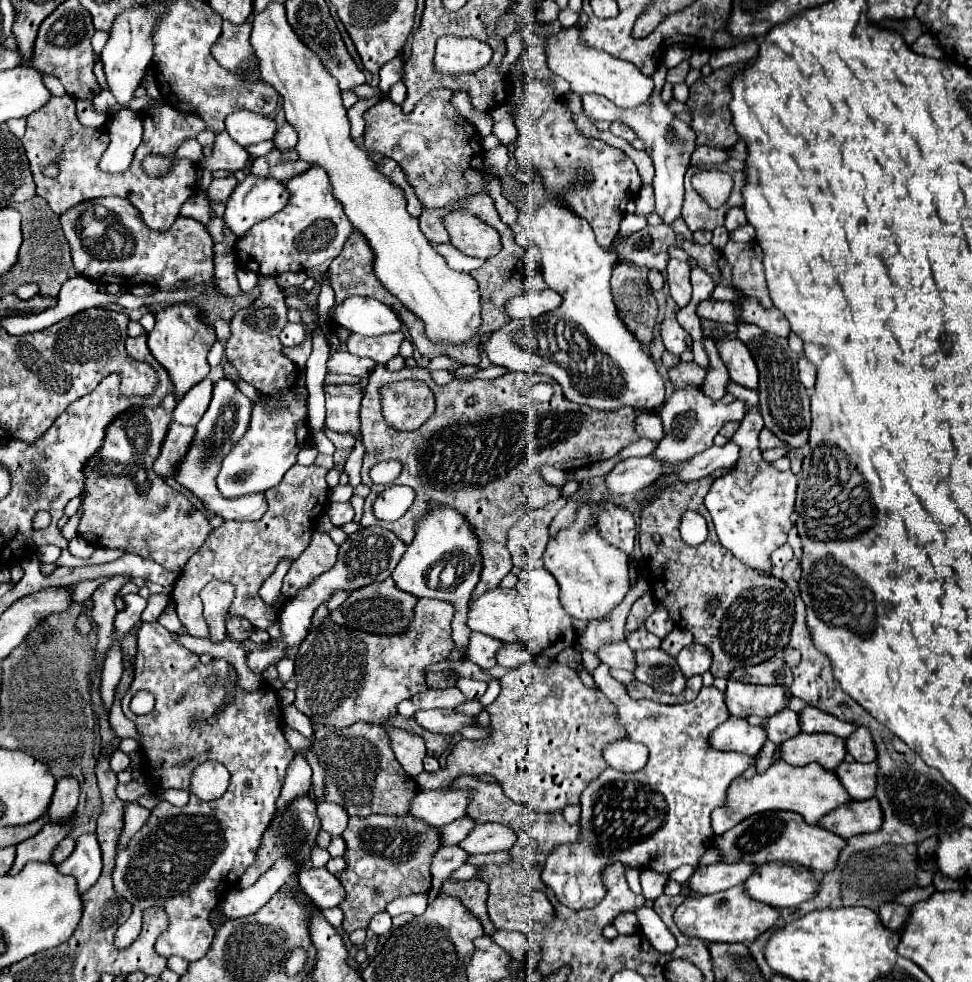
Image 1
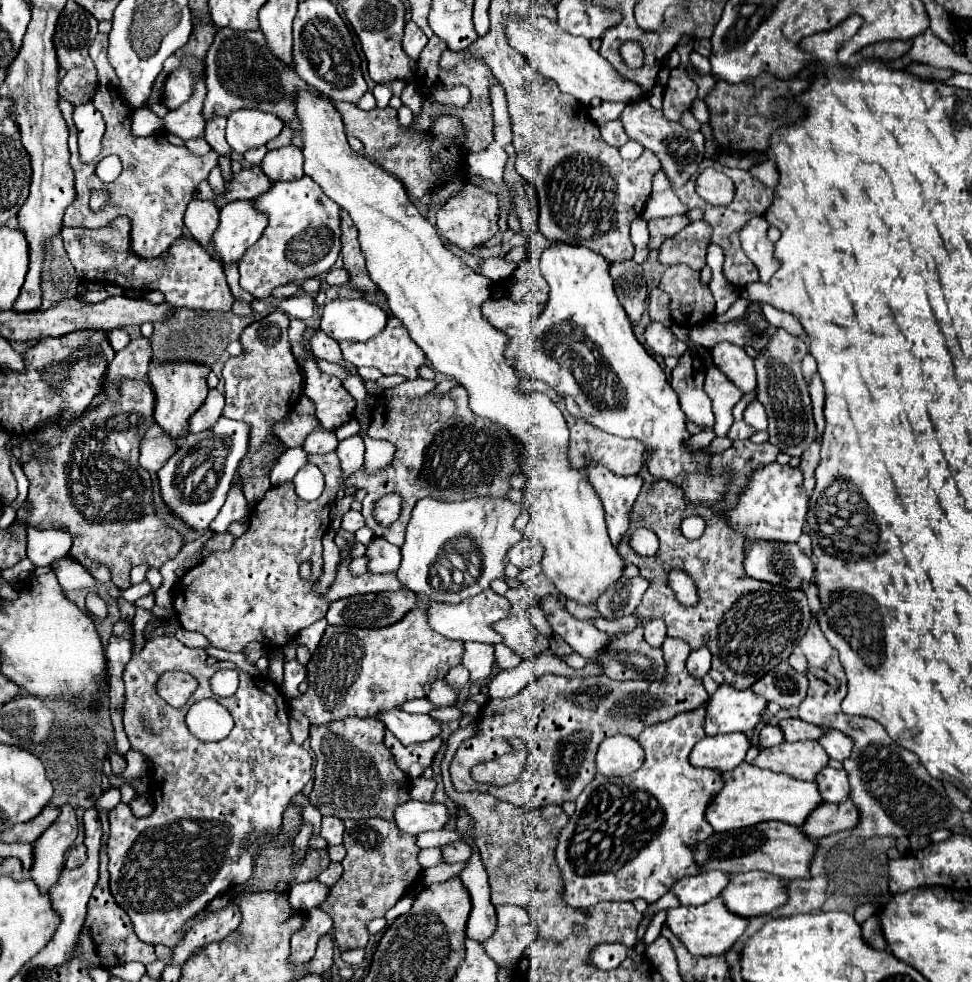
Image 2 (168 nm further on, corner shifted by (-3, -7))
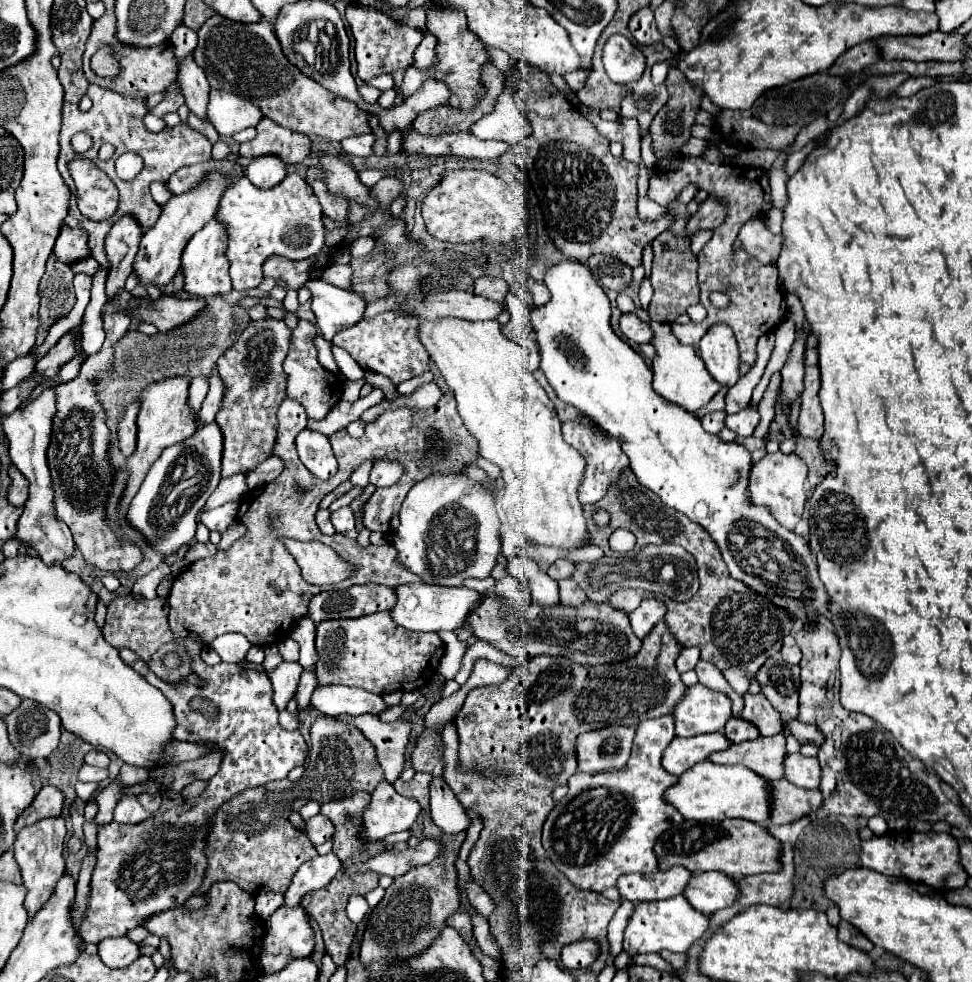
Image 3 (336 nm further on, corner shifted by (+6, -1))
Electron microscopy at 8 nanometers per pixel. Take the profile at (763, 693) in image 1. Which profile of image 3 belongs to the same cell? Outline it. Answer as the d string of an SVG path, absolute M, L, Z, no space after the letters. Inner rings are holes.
M703 684L689 686L685 698L675 708L677 736L697 736L721 732L731 714L731 700L723 692L705 688Z

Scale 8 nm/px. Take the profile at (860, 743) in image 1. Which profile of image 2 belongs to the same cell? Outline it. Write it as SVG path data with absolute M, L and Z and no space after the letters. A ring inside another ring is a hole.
M826 730L822 734L822 738L818 738L818 744L826 750L826 754L834 760L846 760L850 756L850 750L852 750L852 744L850 738L846 738L846 734L838 732L838 730Z

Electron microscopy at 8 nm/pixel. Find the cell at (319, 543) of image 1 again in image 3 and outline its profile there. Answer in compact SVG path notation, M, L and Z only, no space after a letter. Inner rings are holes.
M285 540L287 550L301 566L302 577L310 584L330 585L349 578L351 568L339 560L338 554L321 542Z

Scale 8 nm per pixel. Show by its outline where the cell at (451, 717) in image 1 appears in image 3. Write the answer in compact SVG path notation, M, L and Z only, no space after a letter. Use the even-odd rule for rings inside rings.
M349 686L315 688L315 692L311 696L311 704L325 716L339 716L339 714L381 716L381 712L387 710L387 706L379 694L371 694L367 690L349 688Z

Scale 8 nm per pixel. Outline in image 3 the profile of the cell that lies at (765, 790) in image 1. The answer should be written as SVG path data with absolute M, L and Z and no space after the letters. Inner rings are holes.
M709 760L695 764L683 772L673 788L665 792L665 800L673 804L685 820L725 820L745 818L761 826L769 824L769 780L757 776L745 766L713 764Z

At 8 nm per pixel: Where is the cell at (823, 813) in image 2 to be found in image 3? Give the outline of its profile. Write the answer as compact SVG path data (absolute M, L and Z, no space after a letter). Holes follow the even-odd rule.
M773 780L773 806L771 806L771 822L777 826L791 824L801 816L807 816L821 808L823 796L817 790L797 788L787 780Z

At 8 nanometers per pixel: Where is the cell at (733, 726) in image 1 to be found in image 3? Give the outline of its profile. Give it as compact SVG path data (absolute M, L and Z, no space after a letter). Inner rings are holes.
M723 732L701 734L691 738L675 738L667 746L661 764L669 774L681 776L681 772L689 770L693 764L699 764L701 760L709 760L713 752L725 750L729 744L731 742Z

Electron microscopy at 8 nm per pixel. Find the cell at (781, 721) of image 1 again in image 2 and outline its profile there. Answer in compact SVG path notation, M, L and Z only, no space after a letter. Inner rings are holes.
M764 726L758 734L760 748L770 748L770 746L776 746L780 742L784 742L784 738L782 738L782 732L778 730L778 726Z

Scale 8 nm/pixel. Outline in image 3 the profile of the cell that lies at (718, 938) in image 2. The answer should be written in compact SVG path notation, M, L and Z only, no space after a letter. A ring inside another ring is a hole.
M673 896L667 900L655 900L655 902L641 902L633 918L629 920L629 926L625 928L623 950L629 952L631 956L641 952L661 952L661 950L687 952L707 930L709 930L709 914L703 914L691 908L685 896Z

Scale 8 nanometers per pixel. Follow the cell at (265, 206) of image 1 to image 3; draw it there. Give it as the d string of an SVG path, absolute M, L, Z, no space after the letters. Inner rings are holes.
M217 216L189 240L189 244L181 256L181 268L185 274L187 292L199 294L199 296L213 296L213 294L227 294L231 290L229 258L225 256L225 244L227 244L227 232L219 224Z

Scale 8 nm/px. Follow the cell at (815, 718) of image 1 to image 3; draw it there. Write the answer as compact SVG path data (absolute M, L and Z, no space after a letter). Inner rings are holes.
M747 692L743 698L745 698L745 708L743 708L741 718L753 722L763 736L775 736L783 732L781 714L765 700L765 696L761 694L751 696Z

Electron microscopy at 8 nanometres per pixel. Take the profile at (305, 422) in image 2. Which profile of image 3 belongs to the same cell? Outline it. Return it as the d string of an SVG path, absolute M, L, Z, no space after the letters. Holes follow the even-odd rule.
M373 388L373 392L371 392L369 396L365 396L365 398L359 398L359 400L355 400L355 402L345 402L345 400L343 400L341 404L337 404L337 406L329 412L329 416L325 416L325 420L307 420L307 428L313 428L313 430L317 430L317 432L321 432L321 434L325 434L325 436L335 434L337 430L345 428L349 422L359 420L361 414L363 414L367 408L375 406L375 404L381 402L383 398L385 398L385 392L383 392L381 388Z

